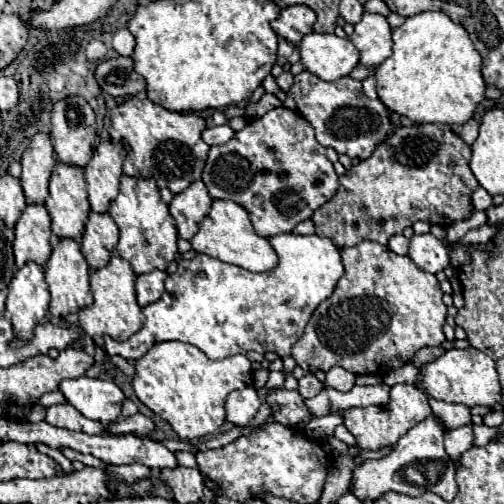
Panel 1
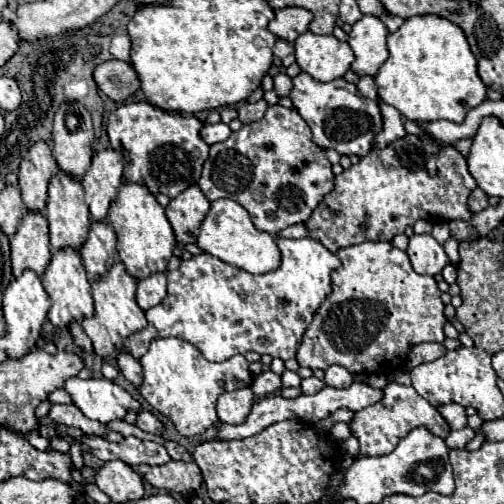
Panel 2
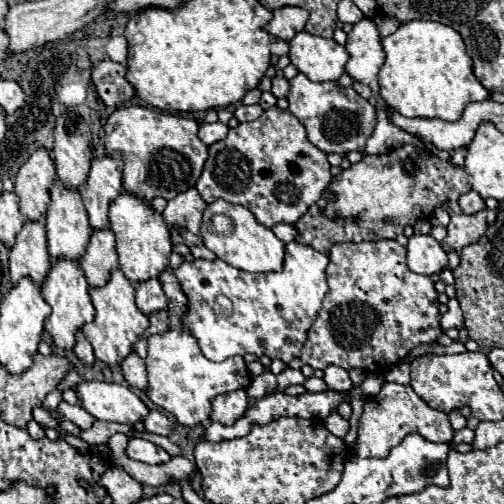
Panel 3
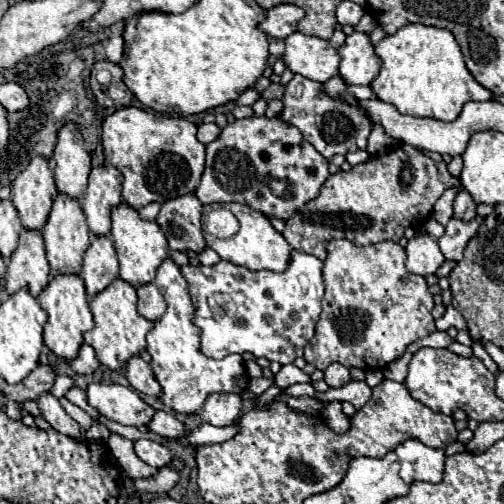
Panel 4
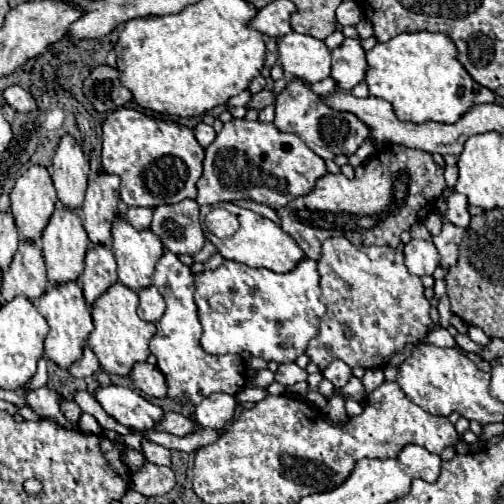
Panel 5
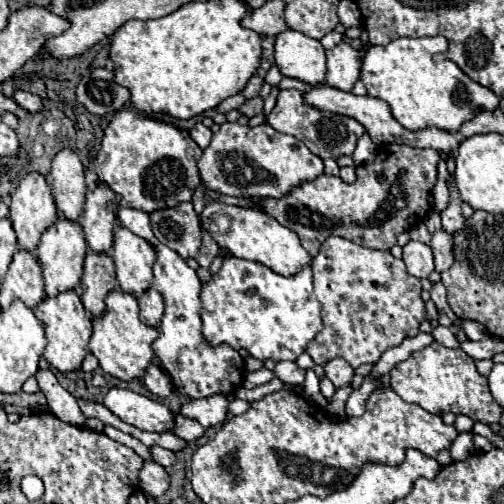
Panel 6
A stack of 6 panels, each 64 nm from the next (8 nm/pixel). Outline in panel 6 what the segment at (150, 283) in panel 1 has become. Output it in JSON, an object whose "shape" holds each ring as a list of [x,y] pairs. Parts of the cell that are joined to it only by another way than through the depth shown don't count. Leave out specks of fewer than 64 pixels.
{"shape":[[[148,288],[142,296],[138,296],[138,304],[140,304],[140,320],[148,326],[158,328],[160,318],[164,314],[164,300],[160,292],[154,288]]]}

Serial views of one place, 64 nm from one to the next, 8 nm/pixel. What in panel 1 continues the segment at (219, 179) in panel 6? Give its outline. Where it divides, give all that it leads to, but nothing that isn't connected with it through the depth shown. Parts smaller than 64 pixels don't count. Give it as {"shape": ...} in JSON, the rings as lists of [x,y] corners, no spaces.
{"shape":[[[274,108],[262,118],[248,122],[228,144],[210,146],[202,180],[212,198],[224,198],[240,204],[250,214],[254,232],[264,238],[292,232],[298,222],[308,220],[314,210],[326,204],[338,190],[338,174],[334,172],[332,162],[326,158],[326,148],[318,144],[312,124],[288,108]]]}

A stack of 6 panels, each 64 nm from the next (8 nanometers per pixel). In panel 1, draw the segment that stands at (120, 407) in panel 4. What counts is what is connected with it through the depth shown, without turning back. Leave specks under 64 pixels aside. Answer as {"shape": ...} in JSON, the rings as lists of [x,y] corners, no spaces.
{"shape":[[[88,376],[62,380],[60,392],[78,412],[102,424],[114,422],[120,416],[120,404],[124,402],[124,394],[114,382]]]}

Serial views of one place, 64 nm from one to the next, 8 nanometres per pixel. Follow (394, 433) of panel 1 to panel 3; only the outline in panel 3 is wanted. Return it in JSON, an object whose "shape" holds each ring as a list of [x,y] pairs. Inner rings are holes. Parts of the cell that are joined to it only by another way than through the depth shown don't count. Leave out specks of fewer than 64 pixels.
{"shape":[[[384,384],[386,388],[386,400],[388,394],[394,394],[394,412],[390,410],[382,410],[378,398],[370,398],[368,404],[364,404],[364,416],[362,416],[362,424],[360,424],[360,432],[358,434],[358,446],[356,446],[356,454],[358,456],[372,456],[372,458],[384,458],[388,456],[388,452],[398,446],[402,442],[402,438],[410,432],[418,432],[424,438],[432,440],[432,442],[450,442],[454,436],[454,430],[450,426],[450,420],[444,412],[430,408],[414,390],[412,386],[400,386],[400,384]],[[390,386],[390,388],[388,388]],[[404,388],[410,388],[410,398],[408,392]]]}

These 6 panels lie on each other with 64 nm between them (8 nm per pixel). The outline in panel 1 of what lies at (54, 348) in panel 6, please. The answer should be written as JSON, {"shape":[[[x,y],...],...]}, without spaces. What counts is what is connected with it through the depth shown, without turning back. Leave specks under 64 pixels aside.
{"shape":[[[58,238],[54,242],[54,250],[48,258],[48,262],[44,264],[44,272],[46,272],[46,280],[48,280],[48,288],[50,288],[50,314],[56,318],[64,318],[70,312],[78,312],[82,306],[88,306],[92,302],[92,294],[88,288],[88,278],[90,278],[90,270],[88,270],[88,262],[80,250],[80,242],[74,238]]]}

